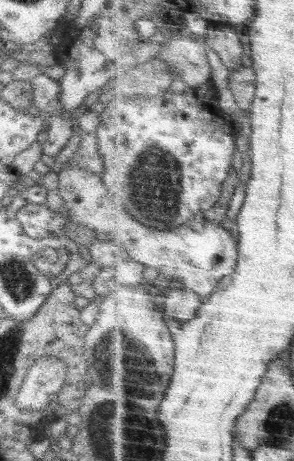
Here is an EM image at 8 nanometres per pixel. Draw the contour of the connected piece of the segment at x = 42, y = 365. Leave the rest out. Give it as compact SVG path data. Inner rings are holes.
M53 357L36 360L19 388L16 406L24 413L40 413L46 407L56 405L56 399L65 392L66 385L65 362Z

